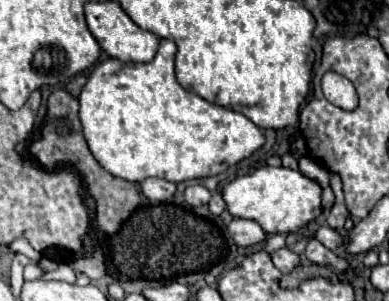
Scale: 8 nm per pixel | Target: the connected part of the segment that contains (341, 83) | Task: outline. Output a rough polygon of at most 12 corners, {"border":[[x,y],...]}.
{"border":[[326,72],[324,96],[344,110],[358,106],[354,86],[342,74]]}

